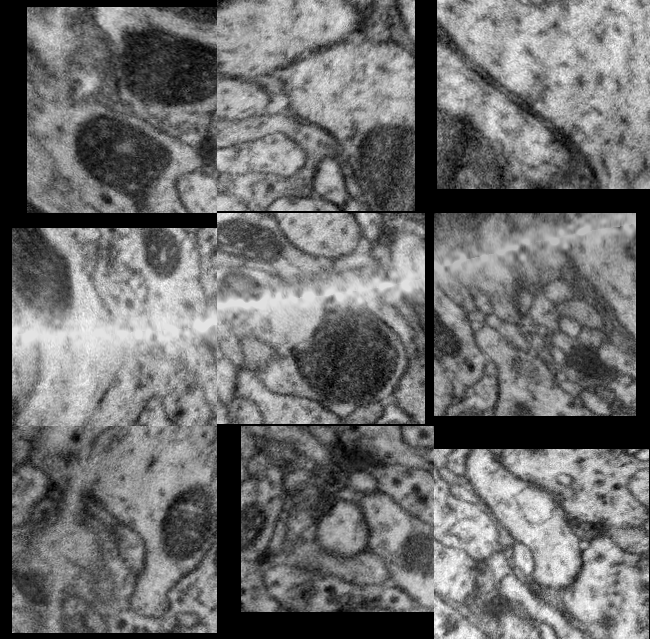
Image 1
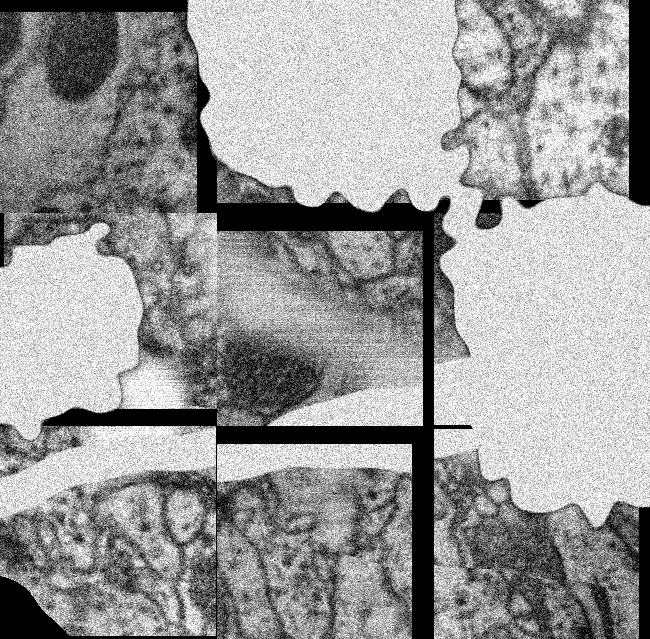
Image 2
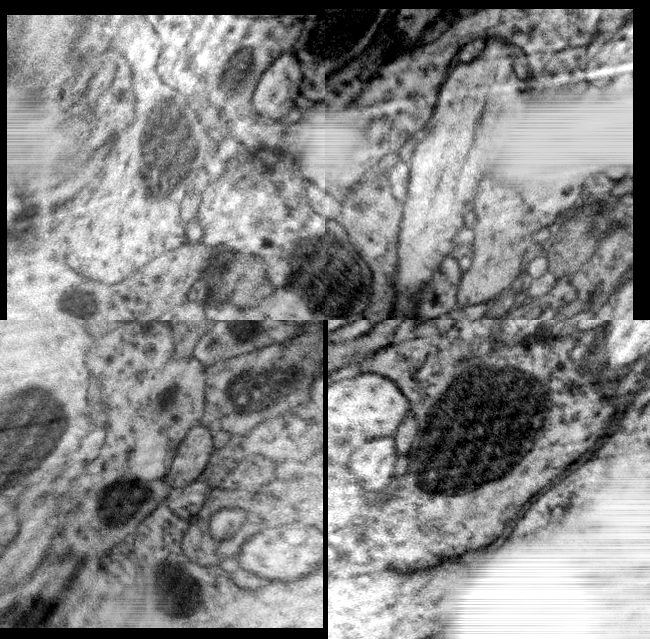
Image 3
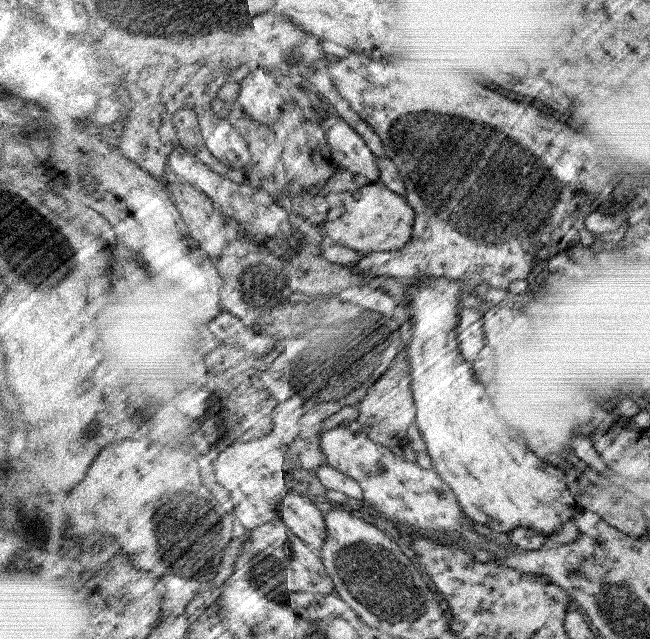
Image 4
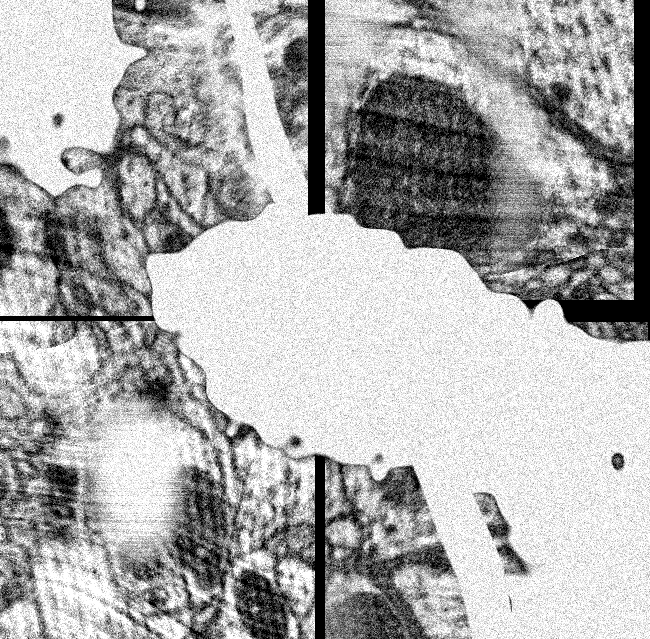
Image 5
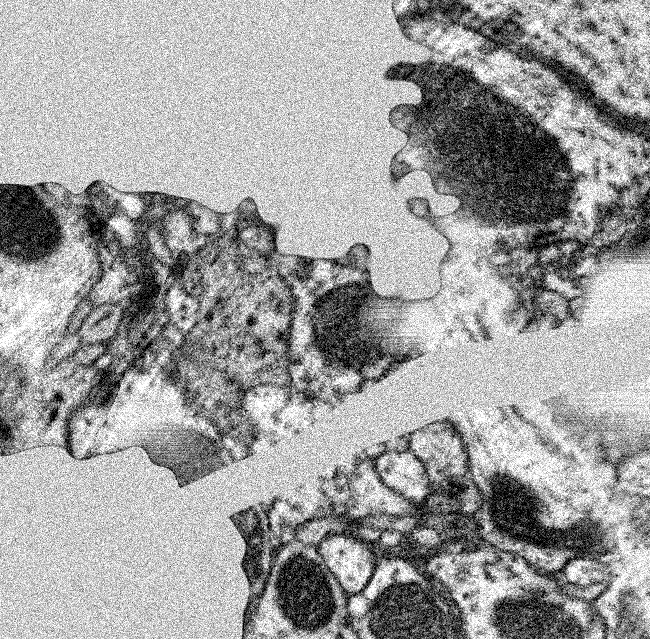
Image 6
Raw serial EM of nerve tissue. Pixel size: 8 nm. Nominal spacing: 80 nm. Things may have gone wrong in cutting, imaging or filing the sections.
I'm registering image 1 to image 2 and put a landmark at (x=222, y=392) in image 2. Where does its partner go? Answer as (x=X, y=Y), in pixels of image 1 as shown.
(x=327, y=408)

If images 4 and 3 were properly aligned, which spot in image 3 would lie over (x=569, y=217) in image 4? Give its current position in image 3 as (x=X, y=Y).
(x=562, y=363)

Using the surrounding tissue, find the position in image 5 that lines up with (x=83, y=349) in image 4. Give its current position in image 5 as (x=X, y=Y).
(x=86, y=351)

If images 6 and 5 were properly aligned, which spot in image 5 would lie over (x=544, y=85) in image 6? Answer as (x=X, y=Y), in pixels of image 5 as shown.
(x=523, y=103)

